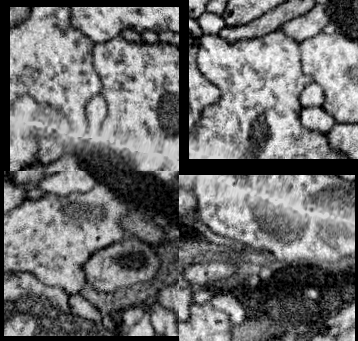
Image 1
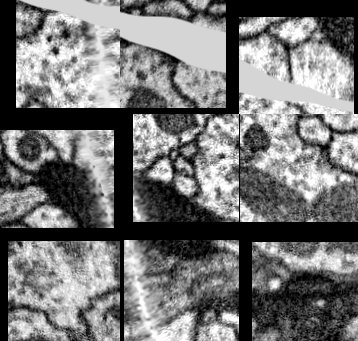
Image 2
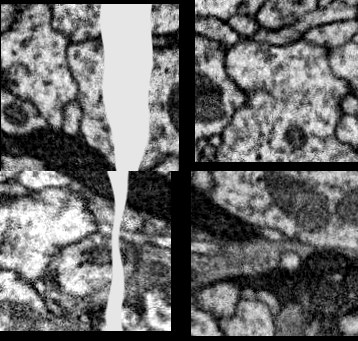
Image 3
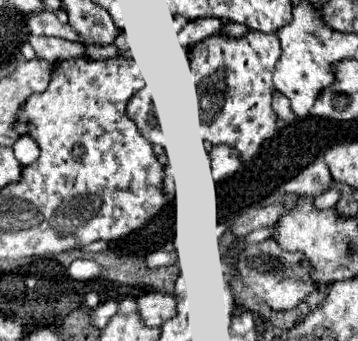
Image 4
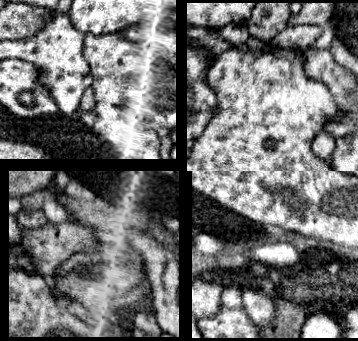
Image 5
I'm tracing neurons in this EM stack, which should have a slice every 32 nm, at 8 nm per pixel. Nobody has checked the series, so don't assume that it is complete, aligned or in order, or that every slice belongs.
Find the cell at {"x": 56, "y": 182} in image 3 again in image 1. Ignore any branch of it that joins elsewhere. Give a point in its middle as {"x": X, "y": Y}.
{"x": 67, "y": 181}

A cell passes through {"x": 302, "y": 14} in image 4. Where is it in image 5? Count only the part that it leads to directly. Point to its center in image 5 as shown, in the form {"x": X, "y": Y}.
{"x": 57, "y": 51}

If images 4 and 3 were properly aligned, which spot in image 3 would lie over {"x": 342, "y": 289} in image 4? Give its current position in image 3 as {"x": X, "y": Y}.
{"x": 10, "y": 275}

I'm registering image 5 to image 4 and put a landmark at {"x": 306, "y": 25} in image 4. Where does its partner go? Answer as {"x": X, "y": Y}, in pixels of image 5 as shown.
{"x": 51, "y": 30}

